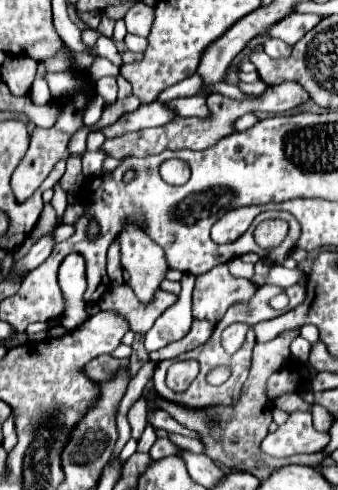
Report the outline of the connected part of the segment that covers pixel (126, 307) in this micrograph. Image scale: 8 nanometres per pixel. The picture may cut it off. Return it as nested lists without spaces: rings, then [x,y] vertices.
[[[122,284],[122,286],[110,288],[108,294],[104,294],[104,298],[100,298],[98,306],[100,306],[100,310],[110,310],[110,312],[122,316],[124,320],[128,320],[128,328],[134,334],[146,334],[152,328],[152,324],[156,322],[156,318],[168,306],[172,306],[172,302],[176,302],[176,296],[172,292],[158,290],[154,302],[142,304],[132,294],[130,286]]]

